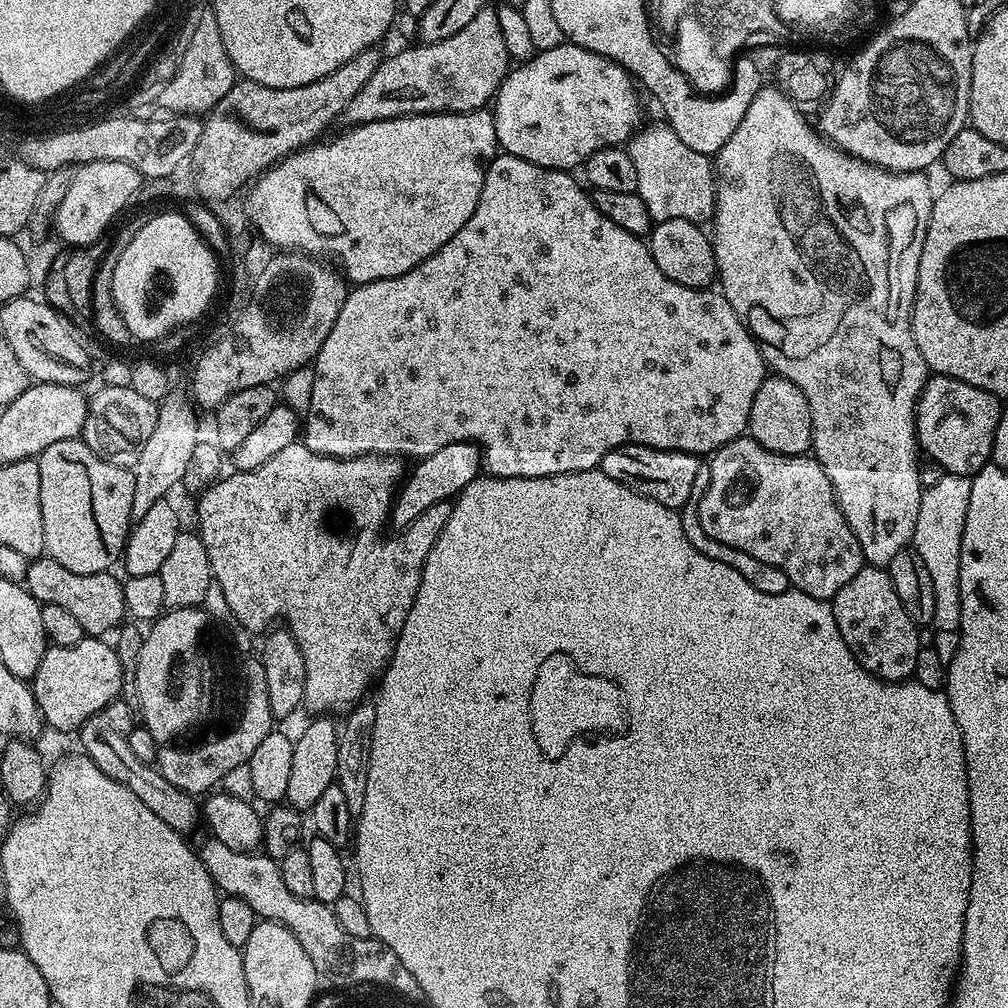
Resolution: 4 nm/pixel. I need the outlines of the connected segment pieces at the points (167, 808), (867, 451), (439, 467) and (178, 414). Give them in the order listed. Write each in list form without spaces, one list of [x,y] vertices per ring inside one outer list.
[[[103,714],[90,717],[78,729],[79,736],[80,744],[84,747],[81,748],[83,755],[89,756],[104,774],[114,778],[116,782],[122,782],[122,786],[126,786],[131,792],[138,794],[138,799],[149,810],[154,810],[154,814],[158,814],[158,818],[162,818],[162,822],[166,822],[166,826],[170,826],[175,832],[189,834],[188,832],[195,830],[196,823],[198,825],[201,823],[202,808],[197,797],[191,796],[189,792],[178,790],[178,786],[166,782],[166,778],[162,778],[160,771],[152,764],[142,762],[142,758],[136,757],[134,750],[130,750],[128,737],[114,731],[106,723]]]
[[[776,86],[771,87],[761,87],[760,92],[754,98],[754,102],[750,102],[750,110],[746,110],[746,114],[742,118],[738,130],[734,130],[734,134],[730,134],[730,138],[726,138],[726,142],[714,156],[715,213],[710,220],[710,225],[712,225],[712,228],[710,227],[710,239],[713,243],[712,249],[714,250],[714,258],[716,259],[718,288],[726,298],[726,302],[730,302],[730,306],[736,311],[738,318],[747,326],[749,332],[756,337],[757,341],[759,341],[760,353],[762,354],[765,365],[775,375],[784,376],[790,382],[794,382],[794,386],[798,386],[798,390],[802,390],[802,394],[806,394],[806,402],[810,406],[810,418],[812,419],[811,451],[814,453],[814,459],[820,463],[822,470],[826,470],[826,478],[830,478],[830,482],[834,486],[834,494],[836,495],[838,506],[842,510],[842,514],[846,518],[850,530],[854,530],[854,538],[858,538],[865,561],[872,566],[886,566],[894,558],[894,554],[898,554],[898,550],[909,547],[912,535],[914,534],[914,522],[918,522],[918,506],[920,505],[920,493],[922,491],[922,485],[920,483],[920,469],[922,464],[921,461],[916,461],[916,452],[918,453],[918,441],[916,439],[916,403],[920,397],[920,391],[924,388],[924,381],[930,375],[930,369],[914,342],[914,334],[912,333],[912,303],[916,297],[918,262],[922,258],[922,246],[924,245],[926,230],[930,222],[930,214],[932,213],[934,188],[932,192],[932,184],[927,180],[927,175],[924,172],[888,172],[885,168],[876,168],[873,164],[867,164],[865,160],[858,159],[857,156],[850,156],[848,153],[840,151],[836,145],[828,143],[813,125],[812,128],[808,125],[807,118],[800,113],[801,109],[783,90]]]
[[[450,442],[434,454],[419,457],[403,477],[392,501],[390,524],[393,529],[403,530],[417,520],[430,506],[443,504],[449,498],[460,495],[460,491],[482,472],[482,449],[479,444]]]
[[[170,394],[159,401],[156,410],[156,425],[150,434],[146,446],[142,446],[142,454],[138,458],[134,475],[133,517],[139,518],[147,514],[154,502],[165,499],[172,487],[179,485],[186,474],[188,459],[194,451],[197,440],[201,439],[202,432],[196,429],[197,409],[187,395],[176,396]]]

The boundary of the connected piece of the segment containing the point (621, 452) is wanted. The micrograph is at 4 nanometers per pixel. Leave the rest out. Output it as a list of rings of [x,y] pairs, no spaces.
[[[623,444],[621,448],[610,450],[604,455],[599,469],[606,474],[606,478],[614,478],[614,482],[622,482],[622,486],[654,502],[662,502],[662,506],[679,510],[690,498],[694,477],[701,466],[701,457],[690,452],[671,452],[661,448],[647,448],[641,444]]]

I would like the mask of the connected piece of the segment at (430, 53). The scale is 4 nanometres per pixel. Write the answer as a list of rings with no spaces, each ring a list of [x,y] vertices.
[[[492,6],[478,10],[473,20],[463,30],[458,30],[458,34],[443,38],[437,44],[420,42],[416,46],[417,48],[402,49],[397,56],[392,56],[389,60],[388,57],[381,59],[370,80],[346,106],[342,115],[345,125],[355,126],[375,120],[389,120],[395,116],[427,116],[429,112],[478,112],[495,97],[500,83],[510,71],[506,42],[502,42],[502,26],[498,26],[496,8]]]

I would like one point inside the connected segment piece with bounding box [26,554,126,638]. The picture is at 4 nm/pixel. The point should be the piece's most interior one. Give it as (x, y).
(96, 601)

